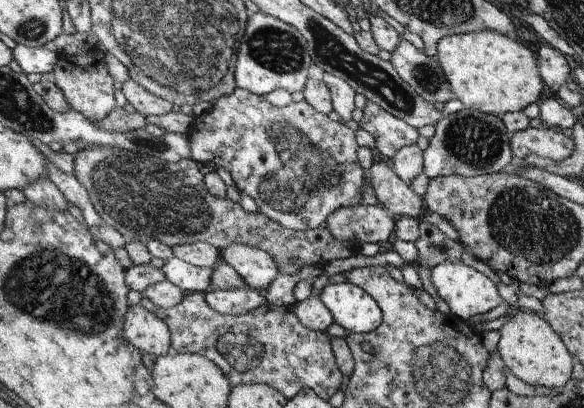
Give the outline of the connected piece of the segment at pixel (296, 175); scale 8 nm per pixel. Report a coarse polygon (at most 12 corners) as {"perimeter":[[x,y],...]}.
{"perimeter":[[237,87],[195,116],[222,166],[284,228],[362,202],[348,123]]}

